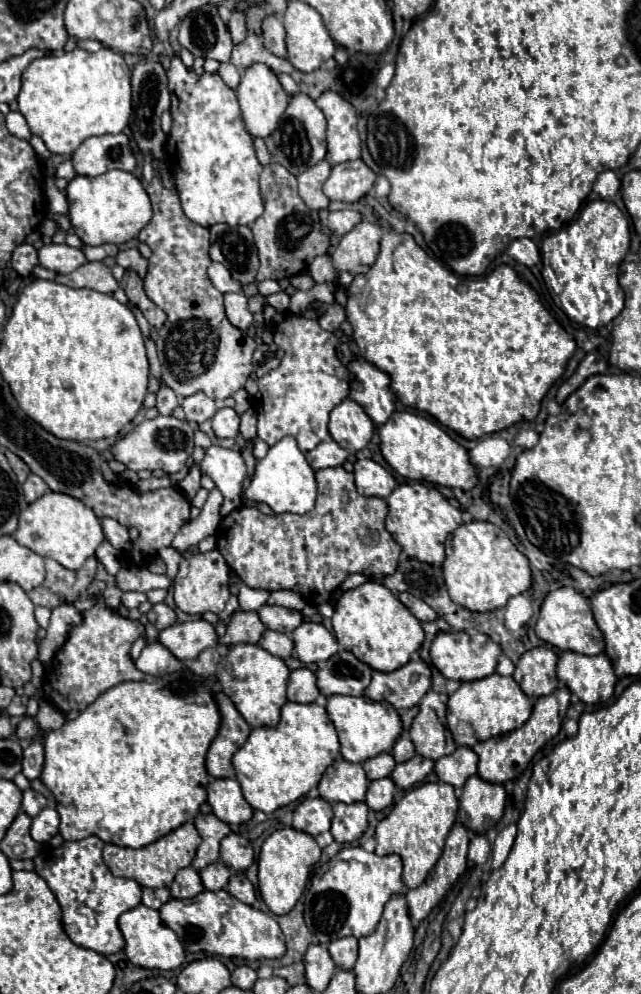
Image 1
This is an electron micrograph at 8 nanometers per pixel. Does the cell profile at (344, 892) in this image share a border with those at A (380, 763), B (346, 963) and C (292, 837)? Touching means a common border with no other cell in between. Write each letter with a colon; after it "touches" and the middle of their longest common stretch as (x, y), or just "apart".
A: apart
B: touches (342, 937)
C: touches (309, 879)

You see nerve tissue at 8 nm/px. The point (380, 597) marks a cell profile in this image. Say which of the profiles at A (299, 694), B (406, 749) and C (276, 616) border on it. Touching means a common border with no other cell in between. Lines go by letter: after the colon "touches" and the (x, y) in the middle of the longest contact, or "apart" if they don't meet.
A: apart
B: apart
C: apart

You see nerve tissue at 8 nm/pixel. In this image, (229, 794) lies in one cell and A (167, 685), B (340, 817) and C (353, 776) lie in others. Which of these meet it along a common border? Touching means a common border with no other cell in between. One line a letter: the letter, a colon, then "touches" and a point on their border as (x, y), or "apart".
A: touches (206, 790)
B: apart
C: apart

